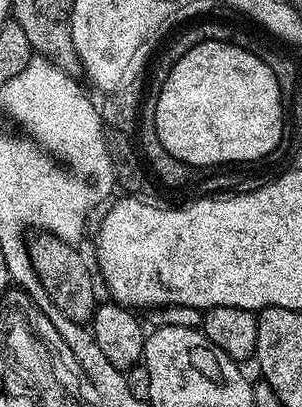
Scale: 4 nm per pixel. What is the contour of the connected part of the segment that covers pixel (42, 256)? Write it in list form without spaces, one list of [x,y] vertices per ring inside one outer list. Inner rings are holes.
[[[37,232],[30,235],[27,247],[31,262],[35,266],[35,274],[39,278],[39,282],[43,282],[43,290],[47,290],[51,302],[55,302],[55,307],[62,314],[67,314],[67,318],[71,318],[71,322],[88,325],[92,321],[99,303],[99,297],[97,297],[99,284],[95,279],[95,272],[90,261],[88,264],[77,253],[78,249],[74,245],[63,242],[58,236],[52,236],[49,232]]]

